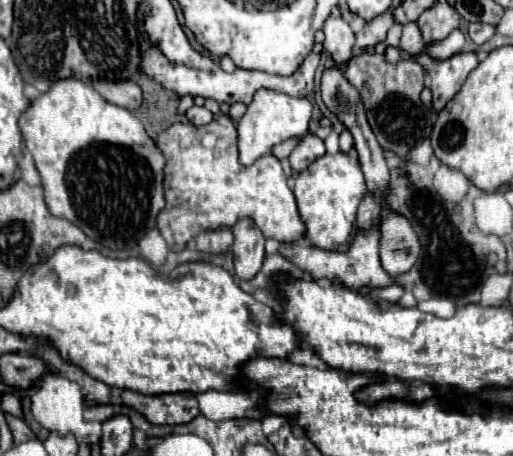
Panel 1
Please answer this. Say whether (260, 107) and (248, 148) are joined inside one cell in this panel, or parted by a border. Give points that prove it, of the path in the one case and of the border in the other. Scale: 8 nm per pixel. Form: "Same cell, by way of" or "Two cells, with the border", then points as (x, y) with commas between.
Same cell, by way of (268, 118), (253, 149)

